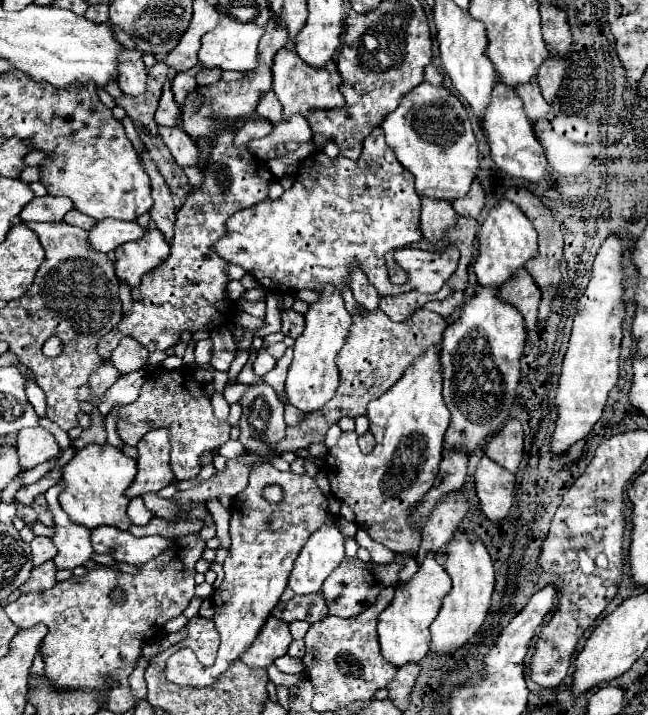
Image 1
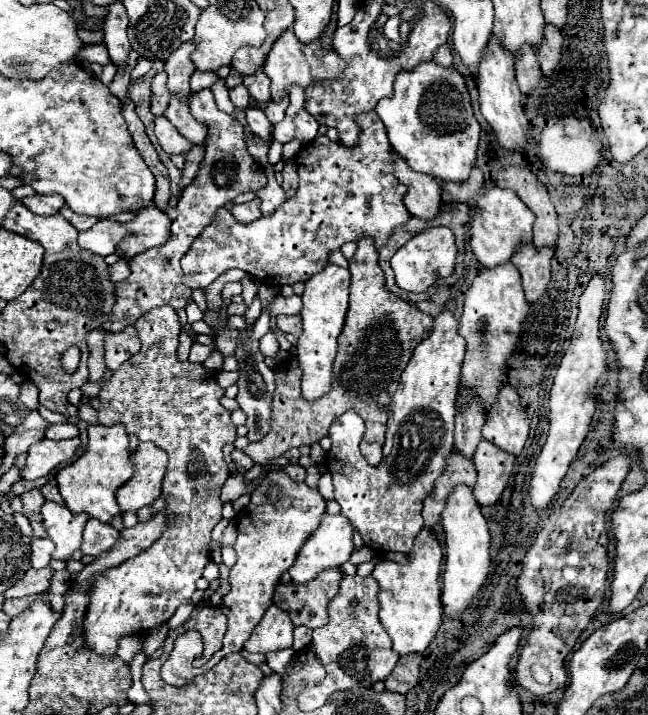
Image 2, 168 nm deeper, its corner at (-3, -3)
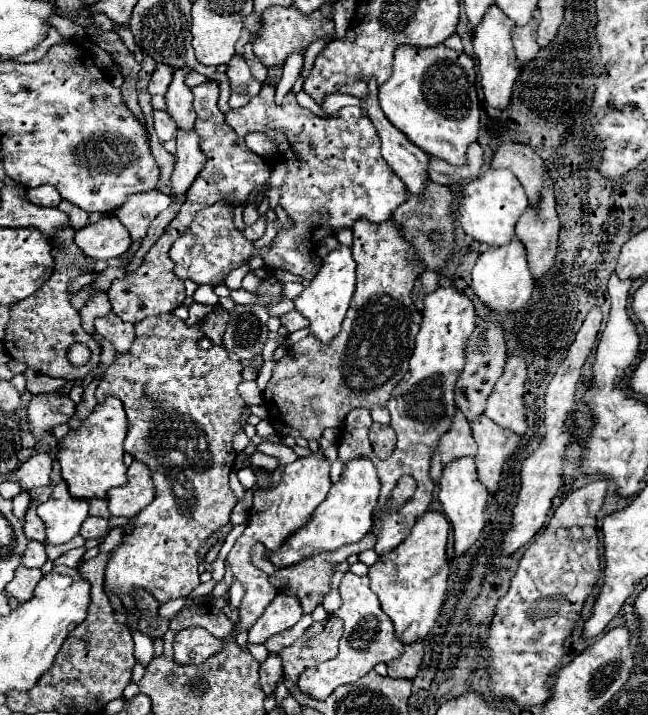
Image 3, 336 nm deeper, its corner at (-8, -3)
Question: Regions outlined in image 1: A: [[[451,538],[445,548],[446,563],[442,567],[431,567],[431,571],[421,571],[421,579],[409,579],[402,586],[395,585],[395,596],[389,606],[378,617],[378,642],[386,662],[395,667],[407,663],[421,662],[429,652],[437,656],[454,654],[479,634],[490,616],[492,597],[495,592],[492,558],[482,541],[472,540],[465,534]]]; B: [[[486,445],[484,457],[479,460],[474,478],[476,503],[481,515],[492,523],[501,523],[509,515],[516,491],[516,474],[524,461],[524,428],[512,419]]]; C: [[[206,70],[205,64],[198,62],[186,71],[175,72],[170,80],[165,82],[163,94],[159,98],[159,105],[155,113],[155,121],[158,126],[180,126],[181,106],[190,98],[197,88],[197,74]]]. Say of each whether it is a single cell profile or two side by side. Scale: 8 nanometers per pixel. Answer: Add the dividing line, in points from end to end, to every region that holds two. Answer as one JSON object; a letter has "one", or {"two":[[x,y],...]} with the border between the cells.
{"A":{"two":[[444,566],[443,568],[448,574],[451,585],[429,626],[430,651]]},"B":{"two":[[484,457],[490,458],[498,465],[515,474]]},"C":{"two":[[171,79],[170,86],[173,98],[180,106]]}}

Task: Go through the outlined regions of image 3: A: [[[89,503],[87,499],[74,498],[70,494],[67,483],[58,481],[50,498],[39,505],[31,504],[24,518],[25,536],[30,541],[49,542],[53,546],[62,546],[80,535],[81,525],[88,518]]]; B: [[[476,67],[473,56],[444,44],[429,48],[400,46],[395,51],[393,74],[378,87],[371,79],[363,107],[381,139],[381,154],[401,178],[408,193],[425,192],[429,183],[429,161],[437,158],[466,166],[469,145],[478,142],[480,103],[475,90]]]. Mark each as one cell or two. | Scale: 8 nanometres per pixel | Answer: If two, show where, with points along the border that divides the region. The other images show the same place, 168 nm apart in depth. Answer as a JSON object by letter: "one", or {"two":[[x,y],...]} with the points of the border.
{"A":{"two":[[36,505],[35,511],[45,528],[46,540]]},"B":{"two":[[379,87],[377,90],[377,101],[384,115],[430,157]]}}

